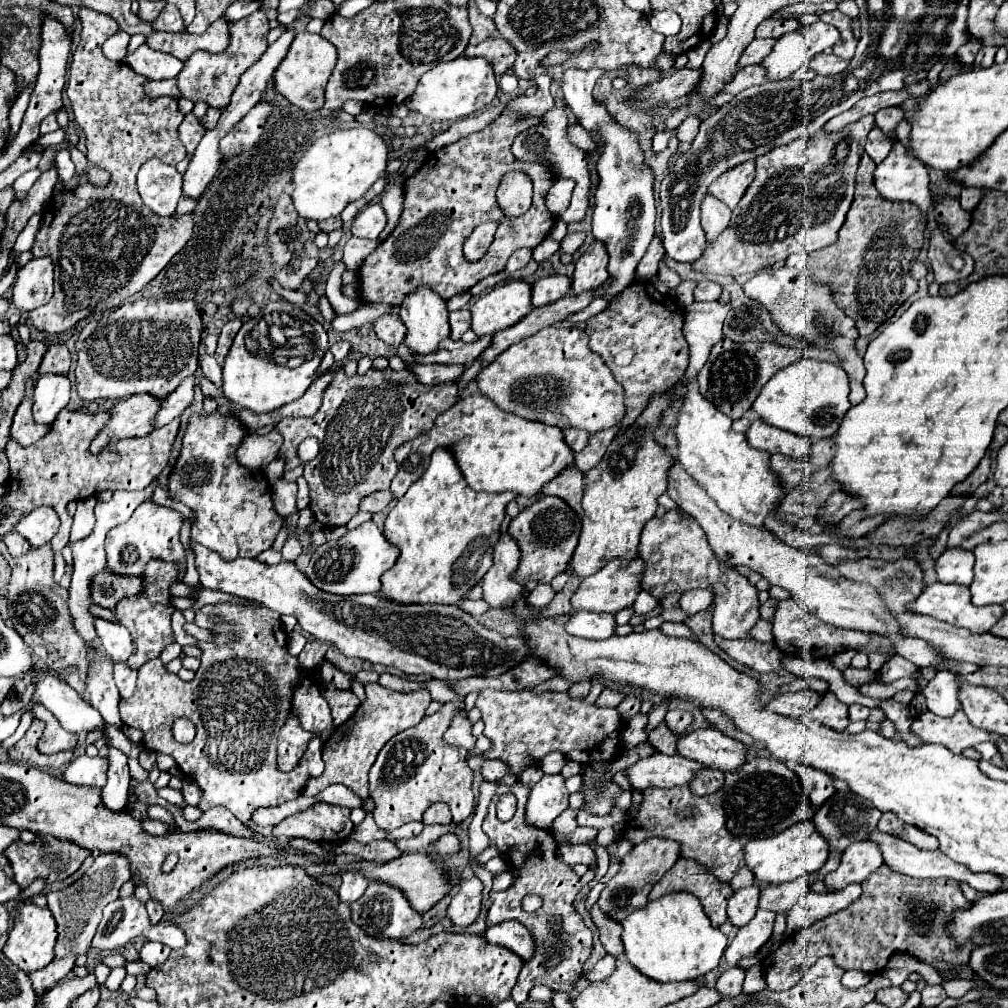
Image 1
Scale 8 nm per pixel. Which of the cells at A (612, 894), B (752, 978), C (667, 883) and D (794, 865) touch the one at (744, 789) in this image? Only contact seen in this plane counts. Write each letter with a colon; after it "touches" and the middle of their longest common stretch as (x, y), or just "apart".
A: touches (664, 838)
B: apart
C: touches (704, 867)
D: touches (768, 835)

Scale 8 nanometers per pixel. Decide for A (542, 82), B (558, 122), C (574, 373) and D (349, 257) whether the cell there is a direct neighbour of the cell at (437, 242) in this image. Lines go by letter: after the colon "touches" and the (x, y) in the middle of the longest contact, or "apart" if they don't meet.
A: touches (523, 114)
B: touches (532, 160)
C: apart
D: touches (367, 256)

